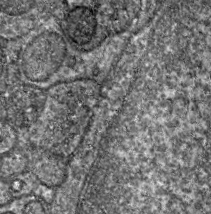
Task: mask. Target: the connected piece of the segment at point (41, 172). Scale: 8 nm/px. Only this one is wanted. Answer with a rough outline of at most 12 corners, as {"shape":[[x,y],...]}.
{"shape":[[34,146],[25,150],[27,171],[57,188],[68,159]]}

